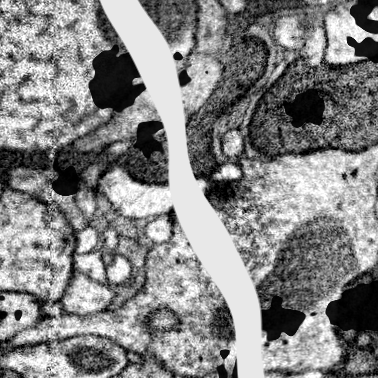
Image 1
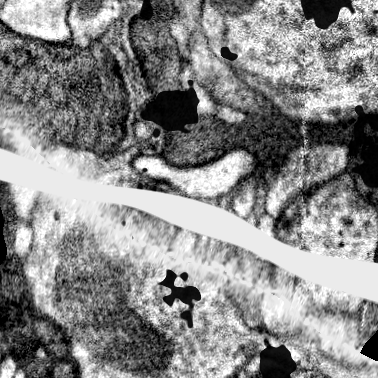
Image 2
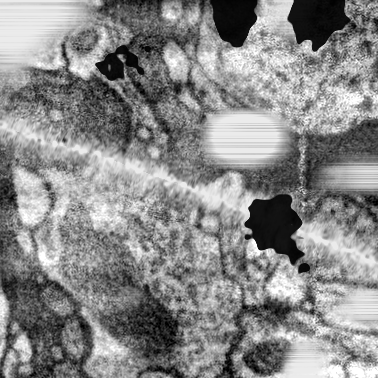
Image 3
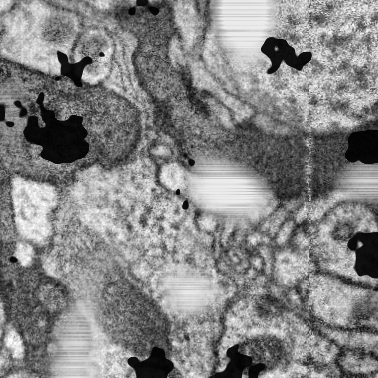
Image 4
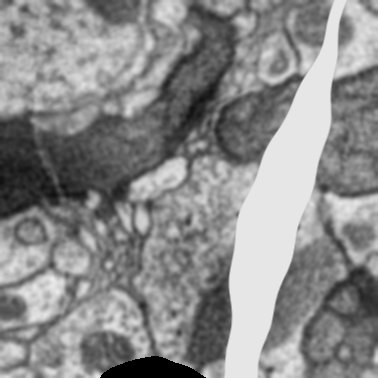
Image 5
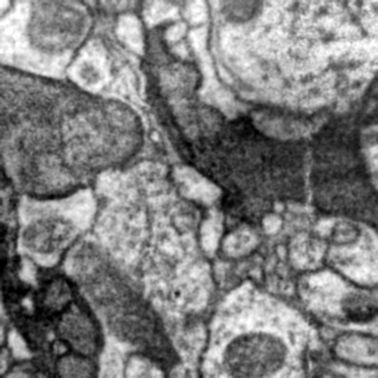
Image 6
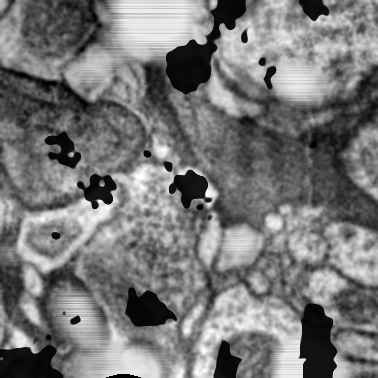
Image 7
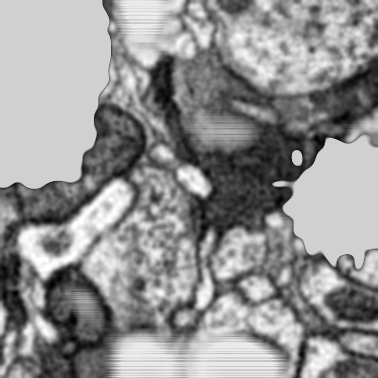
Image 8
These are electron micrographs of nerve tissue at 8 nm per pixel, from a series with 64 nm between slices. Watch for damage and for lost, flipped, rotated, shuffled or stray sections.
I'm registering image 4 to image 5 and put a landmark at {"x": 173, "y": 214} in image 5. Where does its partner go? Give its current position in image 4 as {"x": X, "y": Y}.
{"x": 174, "y": 220}

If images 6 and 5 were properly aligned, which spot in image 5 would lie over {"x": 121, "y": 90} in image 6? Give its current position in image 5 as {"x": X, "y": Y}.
{"x": 243, "y": 88}

